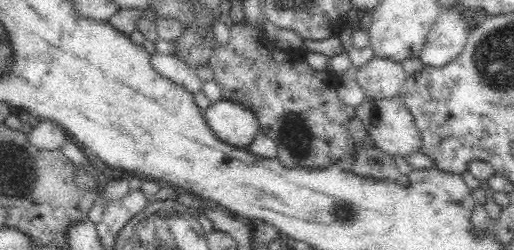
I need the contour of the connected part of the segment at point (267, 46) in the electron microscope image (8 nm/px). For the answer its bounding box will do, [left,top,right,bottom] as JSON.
[209,24,355,168]

